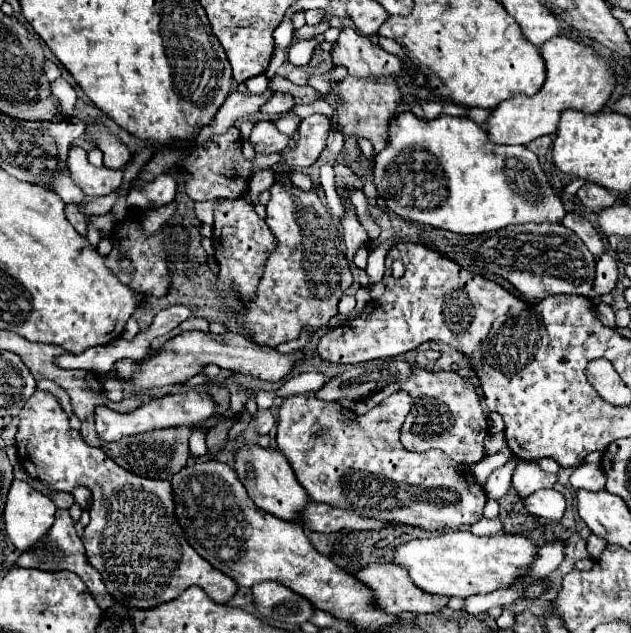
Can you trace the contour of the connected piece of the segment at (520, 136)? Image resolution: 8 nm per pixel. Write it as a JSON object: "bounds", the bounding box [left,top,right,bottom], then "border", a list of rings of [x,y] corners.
{"bounds":[485,36,615,146],"border":[[[557,36],[541,46],[541,58],[545,60],[545,68],[547,68],[547,78],[543,88],[535,96],[517,94],[511,100],[503,100],[497,108],[491,110],[485,128],[493,144],[525,146],[539,136],[555,134],[563,110],[573,108],[581,112],[599,112],[615,88],[611,64],[599,58],[585,44],[573,42],[565,36]]]}

